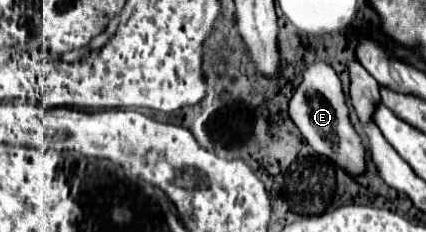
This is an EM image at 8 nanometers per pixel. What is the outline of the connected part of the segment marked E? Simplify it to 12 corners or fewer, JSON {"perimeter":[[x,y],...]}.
{"perimeter":[[326,60],[304,70],[290,118],[350,178],[364,142]]}

